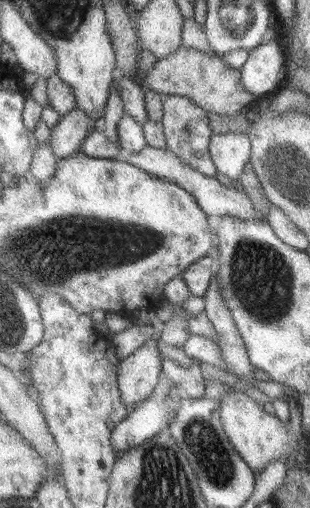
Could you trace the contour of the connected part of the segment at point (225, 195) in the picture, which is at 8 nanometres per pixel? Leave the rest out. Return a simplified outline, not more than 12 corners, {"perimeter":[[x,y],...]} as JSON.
{"perimeter":[[166,148],[129,164],[189,192],[205,214],[265,223],[246,192]]}

